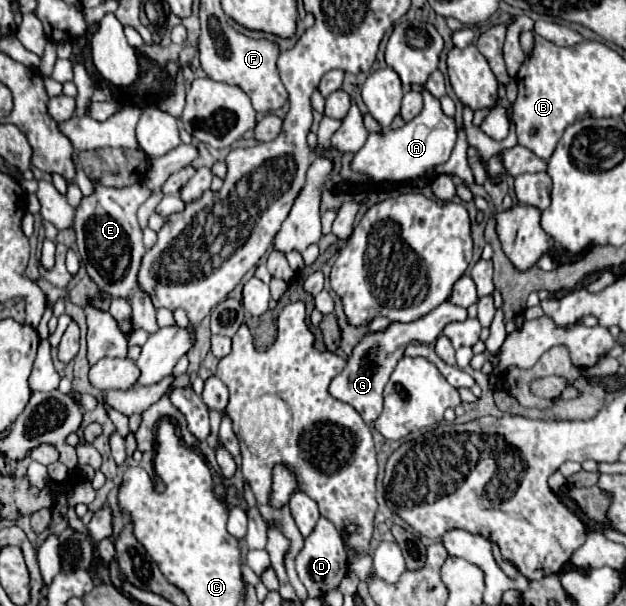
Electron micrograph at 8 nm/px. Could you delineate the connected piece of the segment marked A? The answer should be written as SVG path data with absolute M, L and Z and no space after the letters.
M423 91L423 111L409 123L405 123L399 129L381 129L381 131L371 131L365 145L353 155L351 169L355 173L369 175L375 183L383 181L411 181L421 177L423 173L431 171L433 167L445 163L455 147L455 119L447 117L441 111L439 99L435 99L429 91Z

